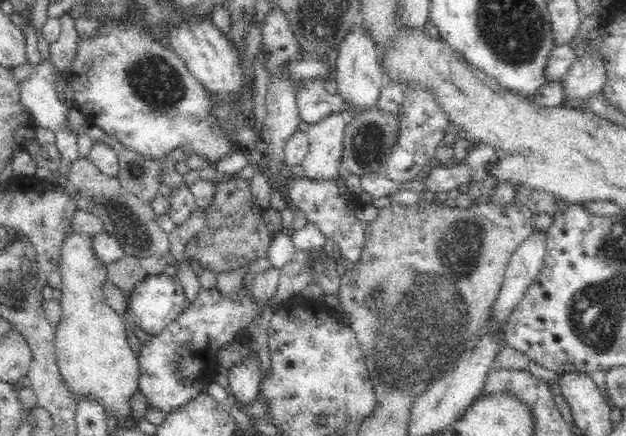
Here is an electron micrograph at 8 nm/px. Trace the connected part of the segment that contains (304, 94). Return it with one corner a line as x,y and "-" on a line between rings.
320,82
302,86
302,89
296,92
296,101
302,121
308,124
320,122
330,114
339,114
349,123
354,115
352,112
358,110
358,105
350,107
350,103
342,98
340,93
330,94

